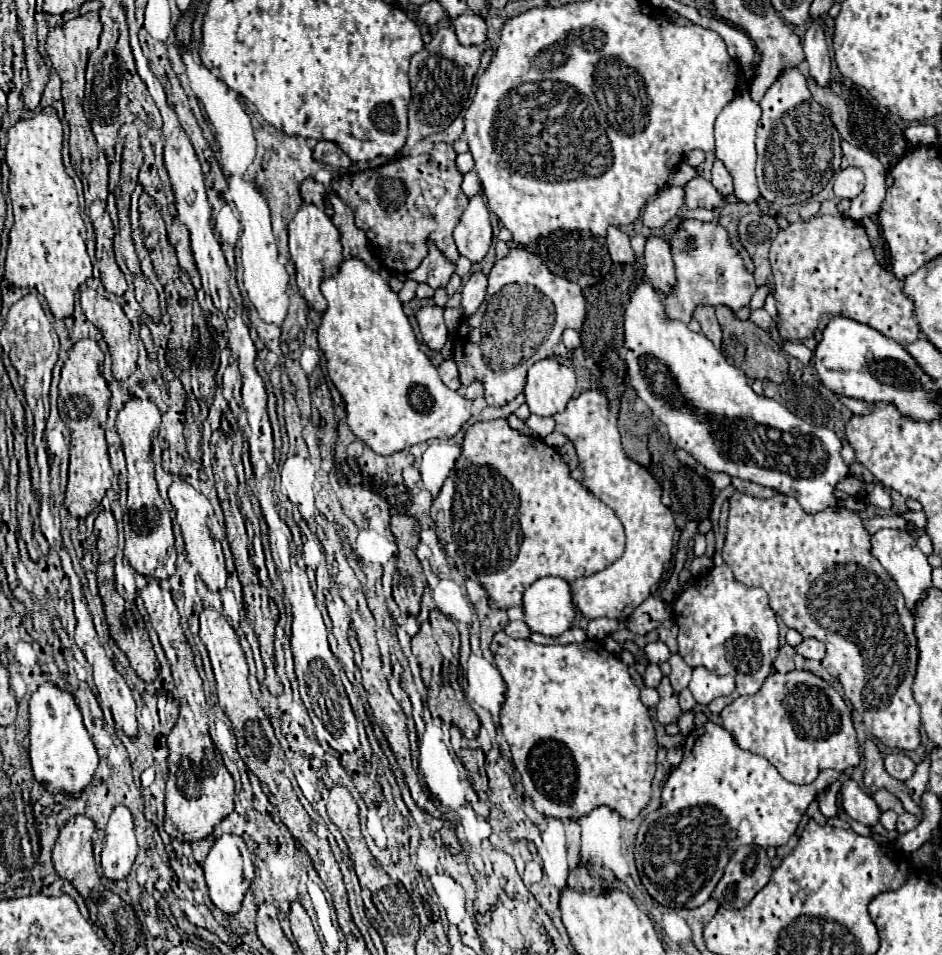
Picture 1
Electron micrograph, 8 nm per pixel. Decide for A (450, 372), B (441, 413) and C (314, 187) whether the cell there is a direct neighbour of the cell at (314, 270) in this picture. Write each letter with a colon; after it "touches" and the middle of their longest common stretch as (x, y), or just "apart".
A: apart
B: touches (321, 285)
C: touches (317, 208)

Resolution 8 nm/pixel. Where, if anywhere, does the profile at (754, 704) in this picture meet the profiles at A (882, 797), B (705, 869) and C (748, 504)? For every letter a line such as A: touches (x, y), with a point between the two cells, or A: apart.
A: apart
B: touches (773, 765)
C: touches (846, 700)

